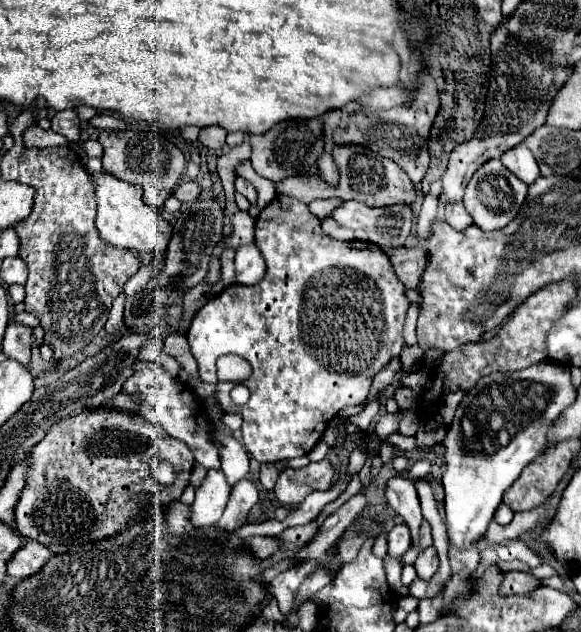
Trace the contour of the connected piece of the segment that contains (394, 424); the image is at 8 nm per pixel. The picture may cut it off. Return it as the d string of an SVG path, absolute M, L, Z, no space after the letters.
M386 413L386 415L382 415L380 421L378 421L378 431L376 431L376 435L378 435L380 439L390 437L394 431L398 431L398 421L400 421L400 417L398 417L396 413Z

